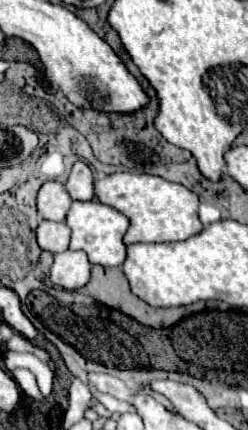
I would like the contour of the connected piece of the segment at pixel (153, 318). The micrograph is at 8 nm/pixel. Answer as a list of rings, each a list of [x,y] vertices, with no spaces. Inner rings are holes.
[[[95,265],[91,269],[91,281],[81,289],[81,293],[85,295],[91,295],[95,301],[107,305],[107,307],[113,307],[113,309],[119,309],[123,311],[125,315],[137,319],[139,323],[147,325],[147,327],[171,327],[175,325],[177,321],[181,321],[183,317],[187,317],[191,311],[189,307],[173,307],[173,309],[159,309],[159,307],[151,307],[147,303],[143,303],[137,295],[131,295],[131,287],[127,283],[127,277],[123,275],[123,269],[121,267],[101,267],[101,265]]]

